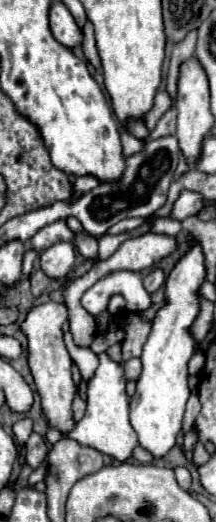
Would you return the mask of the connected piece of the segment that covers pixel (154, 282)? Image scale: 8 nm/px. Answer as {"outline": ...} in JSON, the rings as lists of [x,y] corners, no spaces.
{"outline":[[[151,271],[145,279],[143,279],[143,287],[147,289],[147,293],[155,293],[161,285],[165,283],[165,275],[163,275],[163,271]]]}

